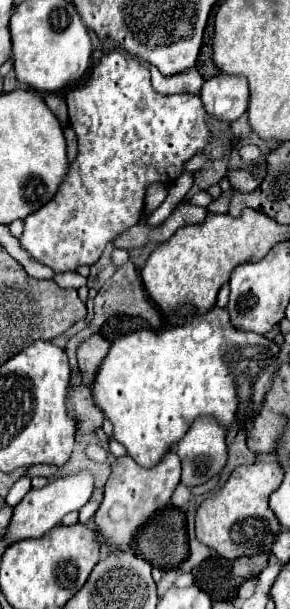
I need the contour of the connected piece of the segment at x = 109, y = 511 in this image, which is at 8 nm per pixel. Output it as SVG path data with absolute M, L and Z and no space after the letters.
M174 450L166 452L164 458L152 466L142 468L134 462L132 456L116 458L112 464L112 474L104 488L104 500L94 514L94 526L98 530L98 536L102 540L108 540L114 550L132 550L130 548L130 536L138 532L138 524L146 520L146 516L152 516L158 508L164 508L170 502L170 496L174 488L180 482L180 458Z

